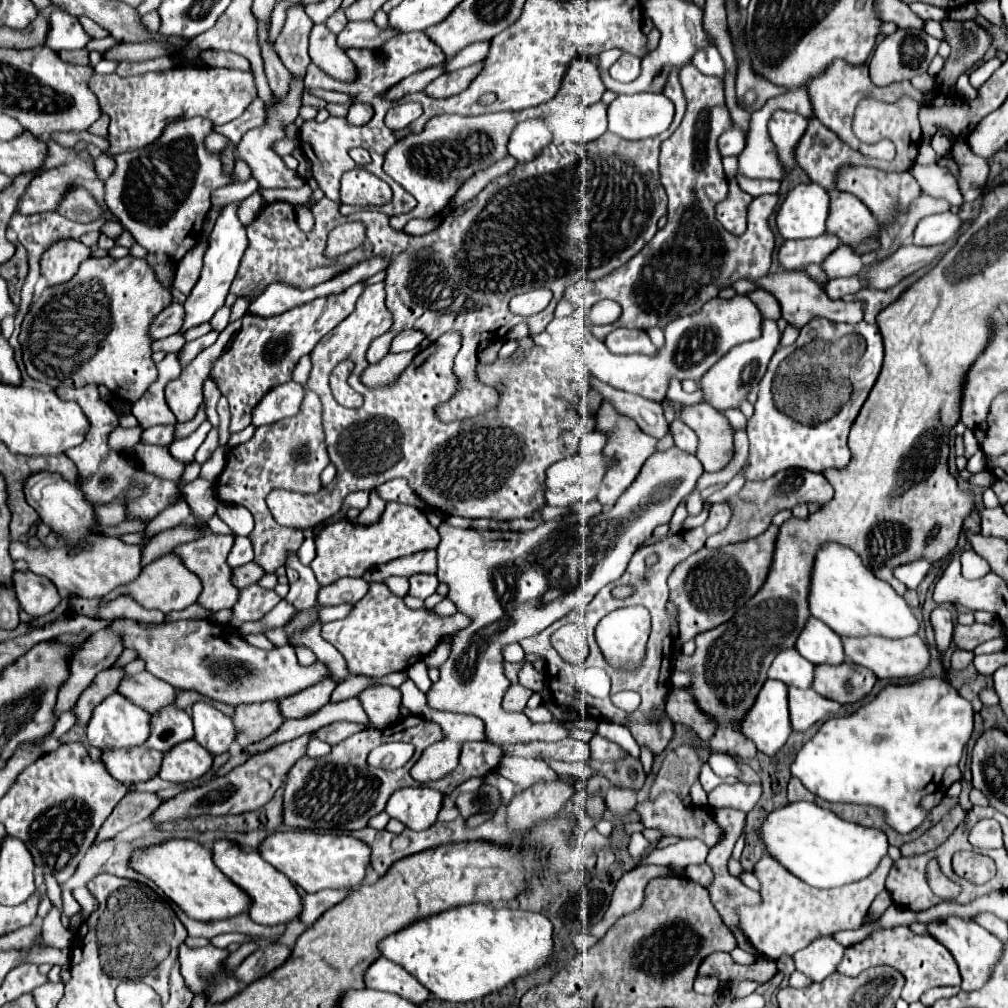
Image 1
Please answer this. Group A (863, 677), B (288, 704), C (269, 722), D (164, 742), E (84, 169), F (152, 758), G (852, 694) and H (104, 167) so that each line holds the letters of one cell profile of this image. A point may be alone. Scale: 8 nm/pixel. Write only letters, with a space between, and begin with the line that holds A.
A G
B
C
D
E
F
H

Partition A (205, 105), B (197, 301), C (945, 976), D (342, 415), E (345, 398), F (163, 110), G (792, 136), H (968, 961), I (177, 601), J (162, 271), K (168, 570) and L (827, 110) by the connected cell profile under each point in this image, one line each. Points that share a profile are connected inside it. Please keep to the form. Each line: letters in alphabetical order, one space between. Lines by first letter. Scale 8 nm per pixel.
A F
B
C
D
E
G
H
I K
J
L

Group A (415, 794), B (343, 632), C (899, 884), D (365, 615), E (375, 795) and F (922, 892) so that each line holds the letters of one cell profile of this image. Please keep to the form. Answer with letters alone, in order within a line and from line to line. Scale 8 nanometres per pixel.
A
B D
C F
E

